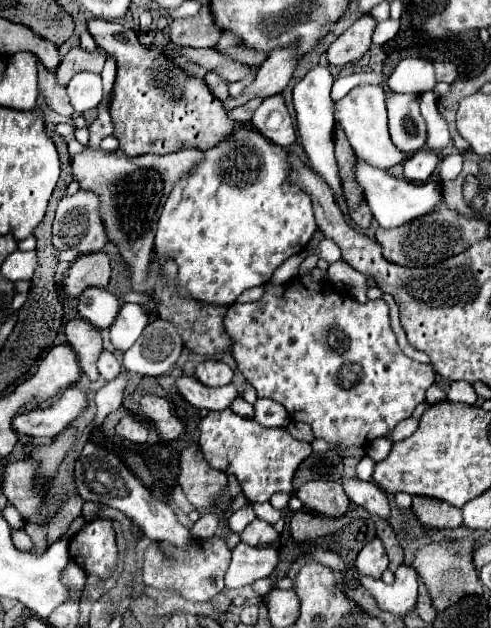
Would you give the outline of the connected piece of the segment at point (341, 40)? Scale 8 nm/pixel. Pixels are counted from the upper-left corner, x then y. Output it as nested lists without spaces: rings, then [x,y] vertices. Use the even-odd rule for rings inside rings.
[[[362,16],[358,18],[342,36],[334,40],[334,44],[328,48],[326,58],[330,64],[344,66],[348,62],[354,62],[362,58],[368,48],[372,46],[372,34],[376,30],[376,18]]]

